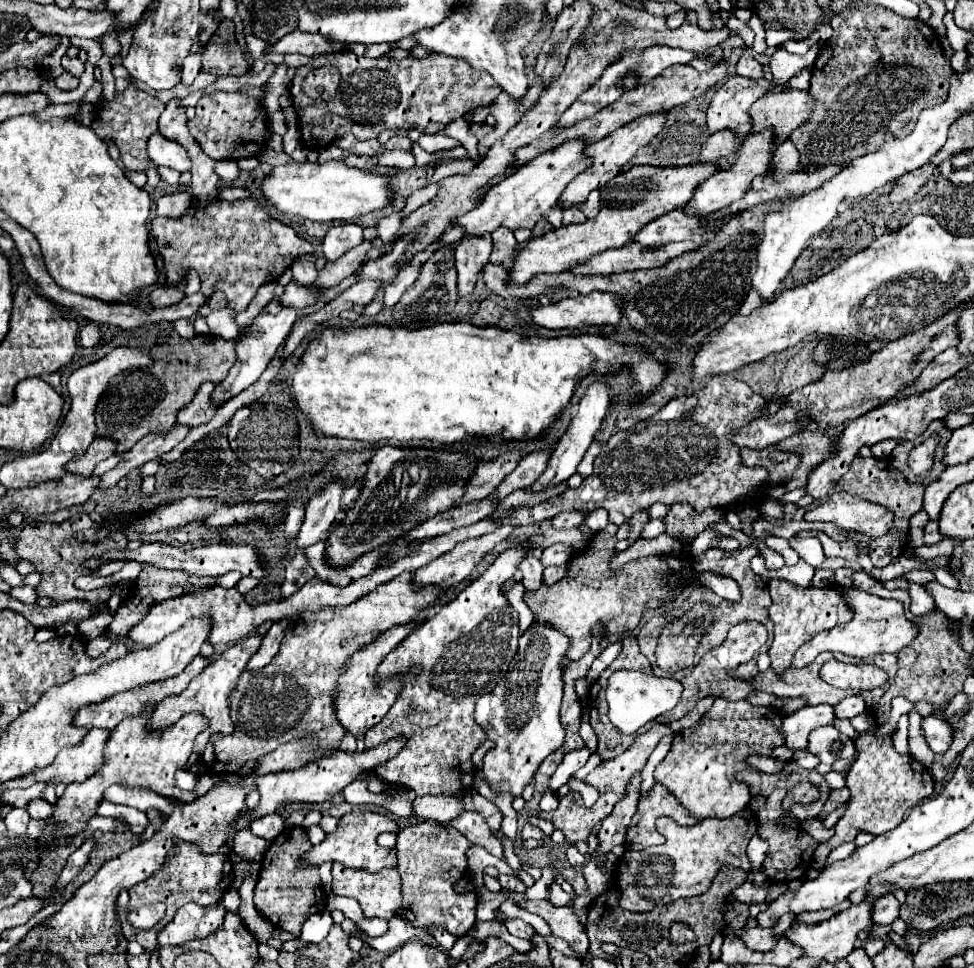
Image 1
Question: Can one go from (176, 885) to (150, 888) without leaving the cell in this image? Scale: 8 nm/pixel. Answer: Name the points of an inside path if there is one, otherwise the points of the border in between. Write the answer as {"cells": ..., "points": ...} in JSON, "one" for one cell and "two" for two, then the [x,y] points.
{"cells":"one","points":[[163,888]]}

